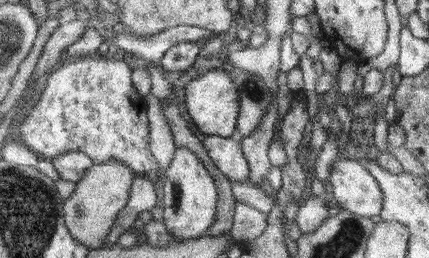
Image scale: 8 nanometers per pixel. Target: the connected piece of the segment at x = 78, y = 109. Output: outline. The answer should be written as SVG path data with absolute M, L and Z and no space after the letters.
M85 56L60 62L49 72L47 85L41 93L39 101L31 107L31 112L21 119L17 125L19 136L17 141L23 142L41 159L52 160L54 157L68 151L80 151L91 158L94 164L101 164L111 159L122 161L137 175L146 175L149 171L160 170L157 160L149 149L150 127L148 113L143 96L132 88L132 68L116 57Z

